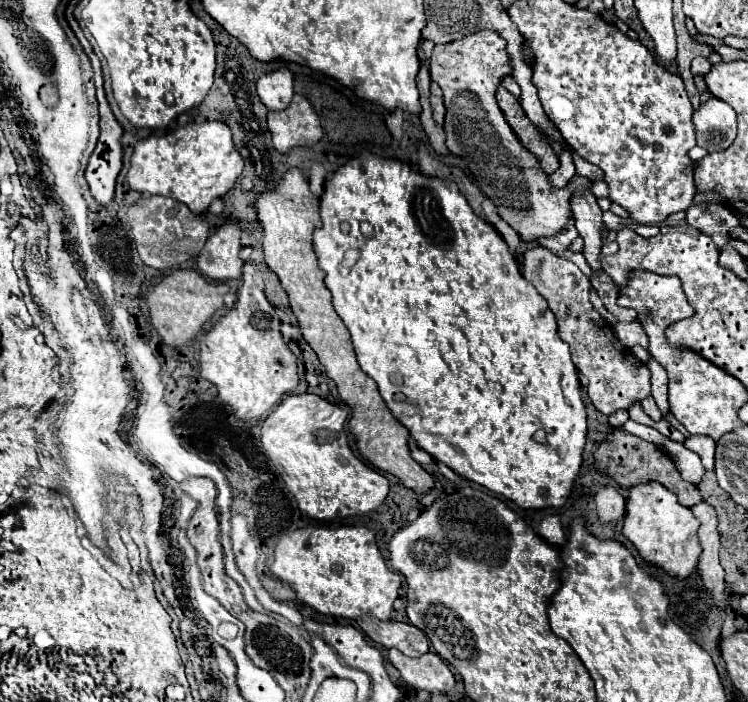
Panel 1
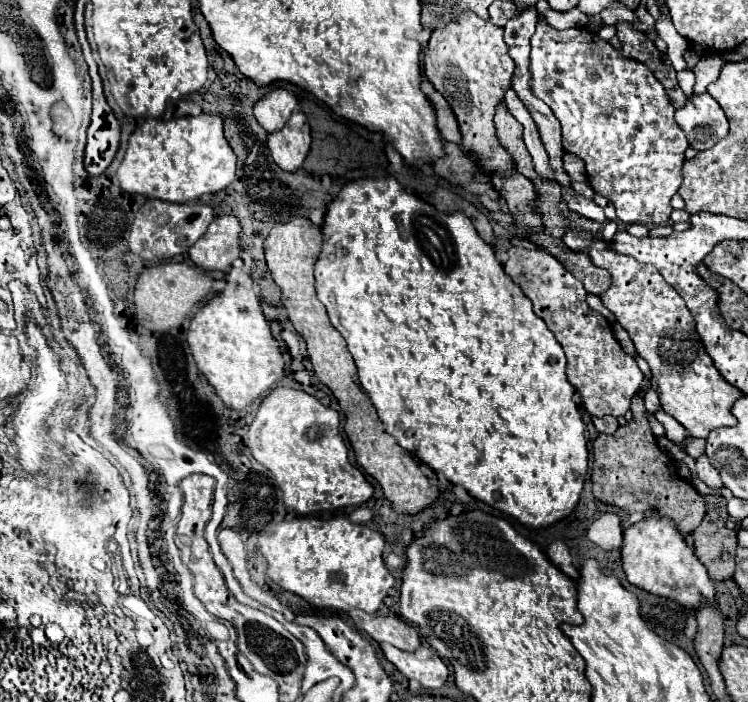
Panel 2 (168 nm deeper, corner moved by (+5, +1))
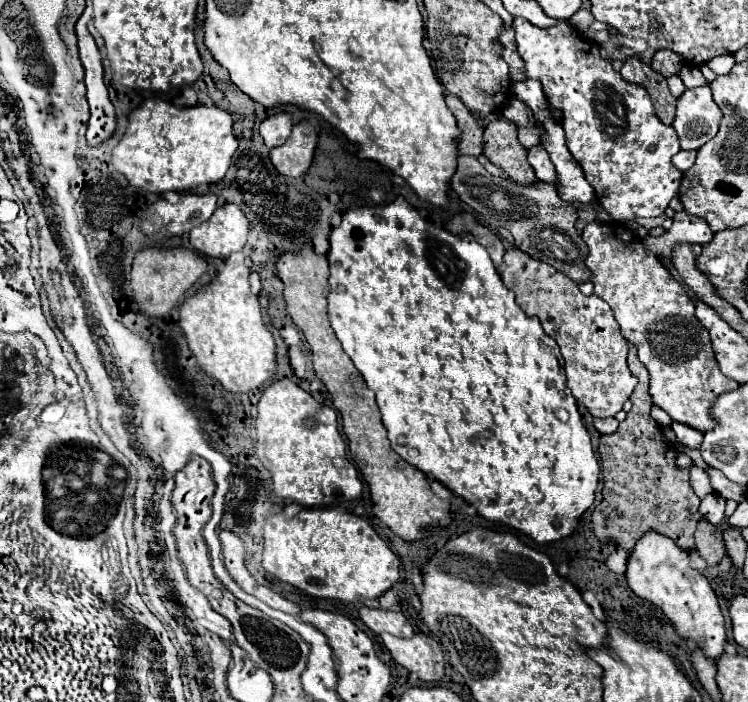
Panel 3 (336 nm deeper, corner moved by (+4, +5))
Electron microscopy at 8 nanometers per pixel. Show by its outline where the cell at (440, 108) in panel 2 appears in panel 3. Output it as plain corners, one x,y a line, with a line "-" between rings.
447,96
447,106
457,118
457,126
461,130
461,140
459,140
459,154
467,156
479,156
483,152
483,132
485,132
485,122
477,118
469,108
453,96

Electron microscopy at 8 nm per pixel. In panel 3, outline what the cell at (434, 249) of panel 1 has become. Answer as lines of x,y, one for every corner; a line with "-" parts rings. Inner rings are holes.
401,196
387,206
363,206
351,208
343,214
343,220
331,232
329,258
329,318
337,340
341,342
345,354
353,360
355,368
363,374
367,386
375,392
377,406
381,410
381,420
389,432
391,448
407,460
411,466
421,470
427,478
441,482
451,492
461,496
469,504
477,504
477,514
485,520
515,528
525,536
533,538
537,544
551,544
567,538
577,528
583,512
593,504
597,484
599,484
599,462
593,452
589,434
583,426
581,414
577,412
577,402
571,390
565,386
565,376
561,374
561,354
553,338
549,338
537,318
525,316
517,306
515,296
507,290
481,244
475,244
471,236
459,240
455,234
437,228
435,224
423,220
415,208
411,208
-
565,408
569,412
569,422
555,418
553,410

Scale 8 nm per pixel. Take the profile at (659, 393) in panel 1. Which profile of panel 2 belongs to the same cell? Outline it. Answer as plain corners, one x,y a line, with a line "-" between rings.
658,408
656,410
656,420
664,426
664,430
666,430
666,436
670,438
670,440
674,440
676,444
680,444
680,446
684,446
684,440
688,438
686,436
686,430
682,428
682,424
678,424
672,416
666,416
666,412
662,410
662,408

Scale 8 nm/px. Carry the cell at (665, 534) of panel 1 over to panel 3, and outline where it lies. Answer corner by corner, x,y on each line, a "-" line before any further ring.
649,532
645,538
641,538
627,560
625,576
629,588
639,598
653,602
665,612
681,638
693,640
697,648
703,650
703,654
711,660
717,660
725,654
723,646
727,636
717,596
707,578
689,566
689,556
679,546
675,546
671,538
655,532

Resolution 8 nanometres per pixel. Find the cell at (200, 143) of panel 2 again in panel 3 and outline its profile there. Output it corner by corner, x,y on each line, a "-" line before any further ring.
151,98
131,112
127,130
113,148
113,164
125,174
131,186
155,194
215,184
225,176
237,150
237,138
231,126
231,114
217,106
197,104
177,108
161,98

